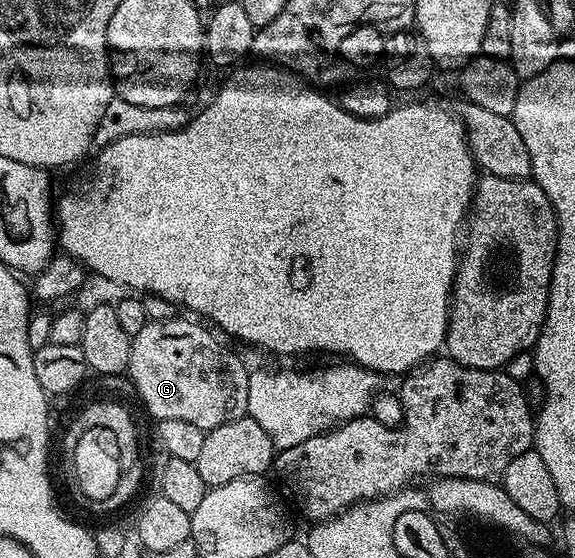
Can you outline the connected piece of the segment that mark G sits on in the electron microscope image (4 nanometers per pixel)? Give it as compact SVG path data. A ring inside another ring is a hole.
M192 318L159 319L147 321L139 333L132 336L129 345L129 362L127 373L130 381L141 398L141 403L153 414L154 420L187 421L191 425L199 425L205 432L219 425L227 425L227 421L235 421L247 413L247 385L250 368L233 351L228 351L208 326L200 327Z

